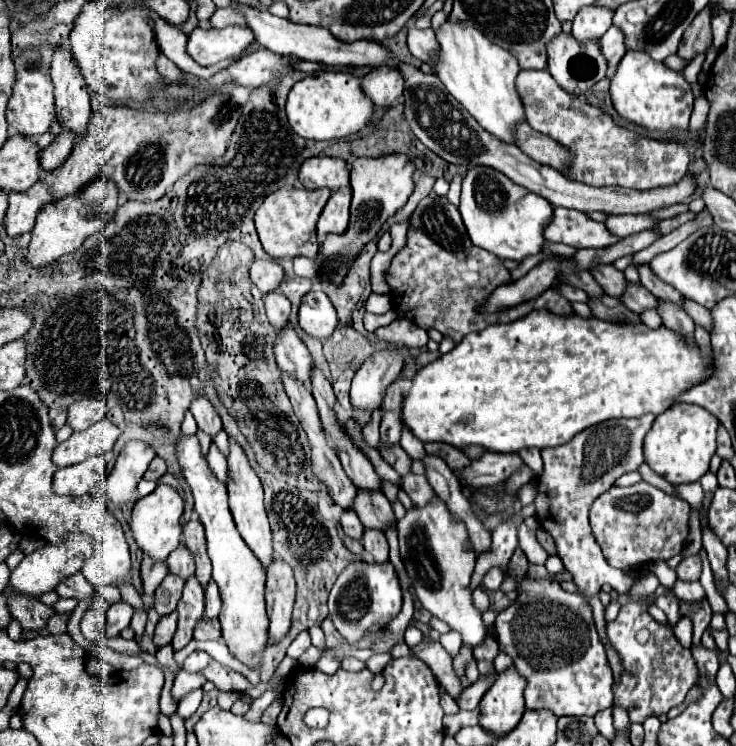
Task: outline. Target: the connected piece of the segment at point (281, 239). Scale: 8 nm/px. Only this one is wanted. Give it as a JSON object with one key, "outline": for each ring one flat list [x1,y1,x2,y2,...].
{"outline":[[279,188,277,192,269,194,255,212,255,226,265,252,271,258,295,258,295,256,315,258,317,256,315,226,329,196,331,192,327,188,321,190]]}

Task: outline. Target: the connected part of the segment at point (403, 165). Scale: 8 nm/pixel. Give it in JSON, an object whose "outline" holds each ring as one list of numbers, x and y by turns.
{"outline":[[389,154,381,158,355,158,351,170,351,188,353,188,351,220,343,234,327,234,325,242,321,244,319,248,321,278,331,278,331,282,335,284,343,280,339,274,345,274,345,270,353,264,353,260,359,256,363,246,377,236,381,226,399,208,405,206,407,198,413,192,413,172,415,166,403,154]]}

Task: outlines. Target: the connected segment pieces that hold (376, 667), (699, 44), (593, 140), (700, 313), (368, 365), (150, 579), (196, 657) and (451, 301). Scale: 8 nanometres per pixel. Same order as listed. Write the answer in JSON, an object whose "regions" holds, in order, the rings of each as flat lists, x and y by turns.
{"regions":[[[373,654,369,660,365,660,367,670,371,670,373,674,381,674,381,670,385,668,385,664,391,660,391,654]],[[707,6,695,16,695,20,689,24,689,28,681,38,679,52,677,52,681,58,693,60,697,52,703,52,703,54,707,52,711,44,711,18,713,18,713,6]],[[521,70,517,76,517,92,523,100,527,122,533,130,553,138,565,146,573,160,567,170,571,180,589,186,625,186,649,190,671,186,687,174,689,152,683,144,637,136,613,122,609,114,559,88,549,70]],[[683,298,683,308,685,308,685,312,695,320,695,324,701,324,703,328,711,330,711,314,709,314,707,308,699,306,697,302,693,302,693,300,689,300,689,298]],[[405,346,395,350,377,350,361,364,351,386,353,406,367,410,379,408,387,386,397,380,403,368,403,352,407,352]],[[151,556,143,558,141,564,141,578,143,578,143,588,145,596,153,596,157,586,163,582,163,578,169,574,167,562,165,560,153,560]],[[195,650,193,654,187,656,187,660,183,664,183,670,187,670,187,672,199,672,201,668,205,668,209,664,209,660,211,660,211,656,207,652]],[[431,192,419,202,415,212,409,218,407,244,393,256,391,268,387,272,387,282,393,288,393,304,399,316,415,322,417,326,429,330,435,328,445,336,451,336,455,342,469,332,479,332,487,324,495,322,513,322,527,316,531,310,547,308,553,314,571,314,571,302,565,300,557,288,549,288,539,298,523,302,515,308,501,310,497,314,481,312,479,306,485,298,499,286,511,282,510,272,501,264,501,260,477,248,465,230,457,206,453,206,445,196]]]}

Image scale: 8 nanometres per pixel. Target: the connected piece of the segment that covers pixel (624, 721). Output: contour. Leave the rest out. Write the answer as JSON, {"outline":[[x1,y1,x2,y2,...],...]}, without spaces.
{"outline":[[613,706,613,724,617,730,625,730,627,724,629,724,629,716,627,716,627,710,621,708,621,706]]}

